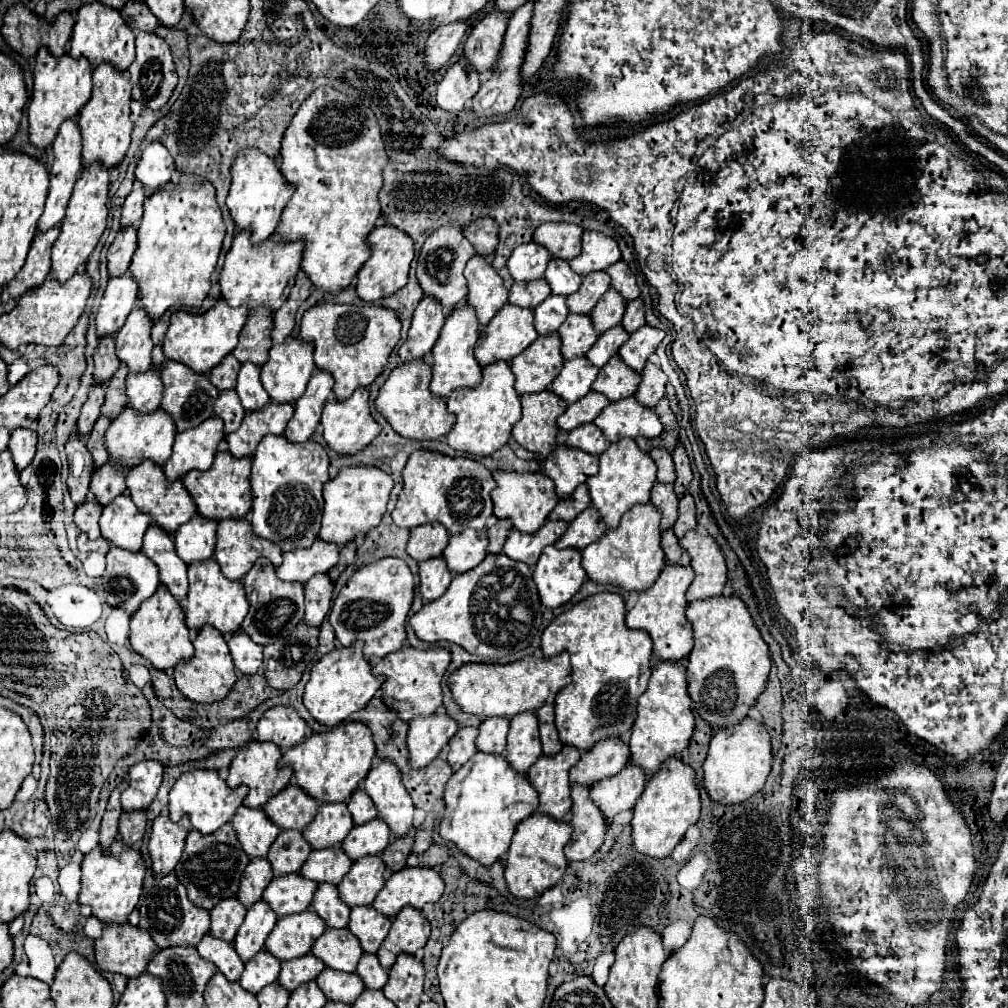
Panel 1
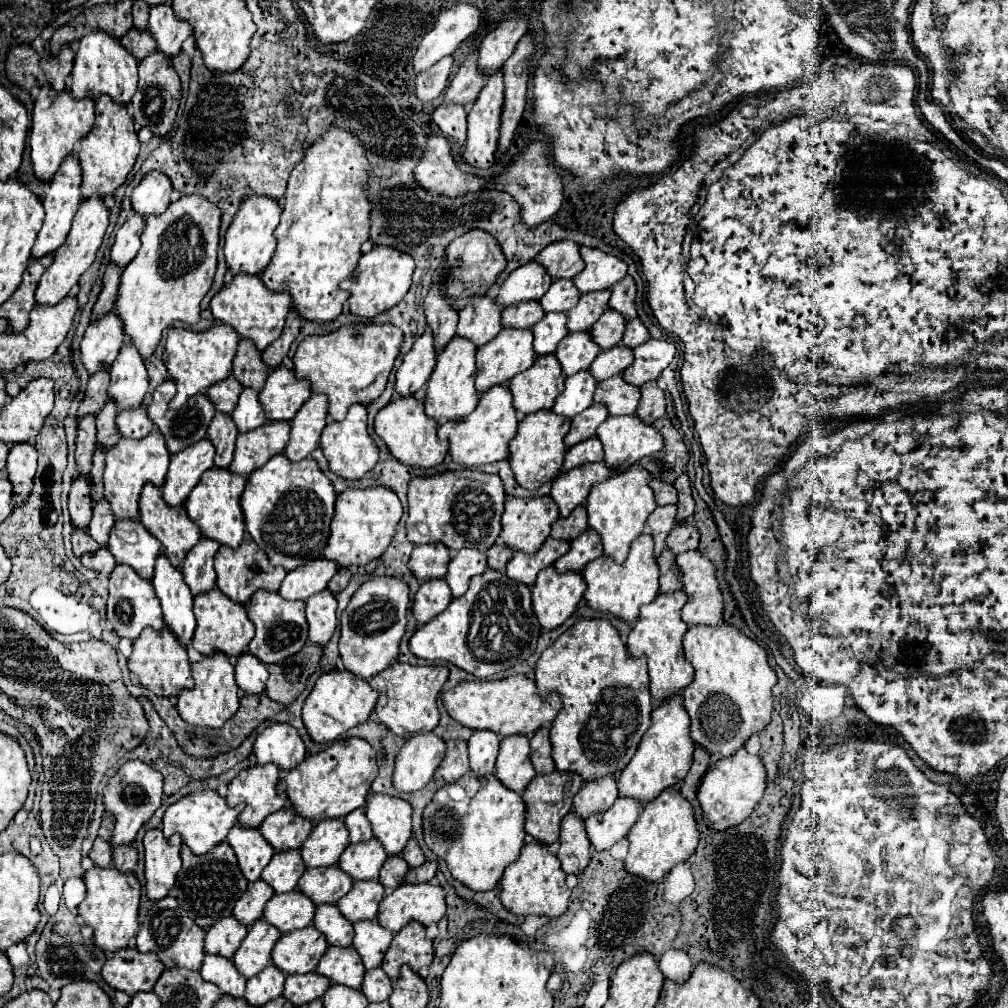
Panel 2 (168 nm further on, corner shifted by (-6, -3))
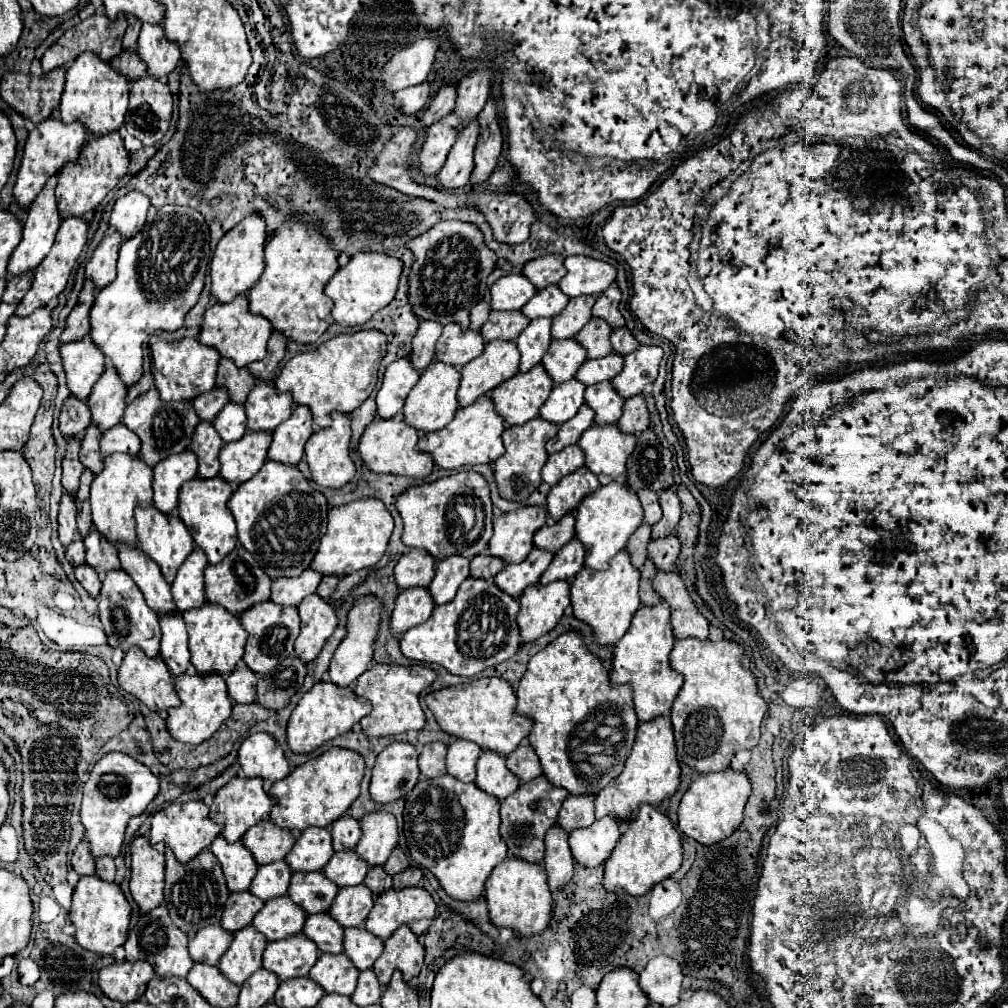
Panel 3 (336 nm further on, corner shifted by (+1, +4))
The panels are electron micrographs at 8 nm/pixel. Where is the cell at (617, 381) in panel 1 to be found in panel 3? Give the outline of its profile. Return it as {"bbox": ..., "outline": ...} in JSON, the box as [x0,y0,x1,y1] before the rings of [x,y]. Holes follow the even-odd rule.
{"bbox":[586,381,624,425],"outline":[[[610,381],[586,387],[586,403],[594,409],[594,413],[596,413],[594,423],[598,423],[598,425],[616,423],[622,415],[622,407],[624,407],[624,399],[620,397],[620,393],[616,393],[616,389],[612,387]]]}

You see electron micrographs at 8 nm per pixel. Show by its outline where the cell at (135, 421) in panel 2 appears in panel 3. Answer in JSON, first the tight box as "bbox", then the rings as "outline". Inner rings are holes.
{"bbox":[100,423,140,457],"outline":[[[118,423],[102,433],[100,451],[102,451],[102,457],[116,453],[116,451],[124,451],[124,453],[134,455],[140,451],[140,437],[134,431],[130,431],[124,423]]]}

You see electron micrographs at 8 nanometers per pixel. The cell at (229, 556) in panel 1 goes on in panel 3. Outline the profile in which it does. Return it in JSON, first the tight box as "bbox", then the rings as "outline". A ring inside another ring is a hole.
{"bbox":[204,543,272,615],"outline":[[[240,543],[232,549],[232,553],[228,553],[228,557],[224,557],[224,561],[220,561],[216,565],[206,565],[204,577],[206,577],[206,599],[224,605],[230,613],[240,615],[244,609],[250,609],[252,605],[260,603],[264,599],[266,601],[270,599],[272,579],[258,565],[254,555],[250,551],[246,551]]]}

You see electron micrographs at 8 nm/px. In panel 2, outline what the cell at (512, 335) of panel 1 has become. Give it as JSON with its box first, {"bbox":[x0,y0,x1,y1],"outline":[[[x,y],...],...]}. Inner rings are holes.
{"bbox":[477,328,535,394],"outline":[[[505,328],[495,340],[477,350],[477,380],[479,394],[501,384],[505,386],[515,374],[527,370],[535,362],[531,330]]]}

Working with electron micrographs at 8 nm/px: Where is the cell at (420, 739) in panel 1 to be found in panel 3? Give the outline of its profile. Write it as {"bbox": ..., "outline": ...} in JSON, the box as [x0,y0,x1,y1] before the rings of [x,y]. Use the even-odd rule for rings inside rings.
{"bbox":[370,741,418,803],"outline":[[[410,741],[390,743],[378,757],[372,769],[370,795],[378,803],[388,803],[406,797],[418,781],[418,749]]]}

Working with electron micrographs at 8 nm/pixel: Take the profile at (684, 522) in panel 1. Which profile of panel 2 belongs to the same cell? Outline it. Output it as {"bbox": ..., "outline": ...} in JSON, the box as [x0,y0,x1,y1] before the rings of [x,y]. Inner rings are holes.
{"bbox":[665,524,699,554],"outline":[[[675,524],[675,528],[669,532],[665,544],[673,554],[681,554],[681,552],[687,552],[687,550],[697,550],[699,548],[699,532],[697,532],[695,526]]]}

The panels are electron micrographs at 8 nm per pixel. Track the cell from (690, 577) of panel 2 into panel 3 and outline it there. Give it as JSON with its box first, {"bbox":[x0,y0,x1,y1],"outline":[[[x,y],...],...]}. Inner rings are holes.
{"bbox":[654,571,708,639],"outline":[[[658,571],[654,577],[654,589],[670,605],[676,639],[680,637],[706,639],[708,637],[708,621],[698,611],[678,571]]]}

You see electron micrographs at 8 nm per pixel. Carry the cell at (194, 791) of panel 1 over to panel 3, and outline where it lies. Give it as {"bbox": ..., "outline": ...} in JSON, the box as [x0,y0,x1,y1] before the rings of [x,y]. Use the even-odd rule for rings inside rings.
{"bbox":[150,799,220,861],"outline":[[[192,799],[186,803],[170,803],[162,811],[152,815],[152,833],[150,841],[158,843],[164,841],[176,855],[178,861],[190,861],[196,857],[204,847],[210,847],[210,843],[220,835],[220,823],[214,823],[210,819],[210,809],[202,799]]]}

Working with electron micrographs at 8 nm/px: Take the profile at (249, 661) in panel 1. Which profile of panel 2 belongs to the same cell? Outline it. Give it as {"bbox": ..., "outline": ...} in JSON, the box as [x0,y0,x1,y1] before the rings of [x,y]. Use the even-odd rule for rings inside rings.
{"bbox":[235,654,269,694],"outline":[[[251,654],[239,656],[239,660],[235,664],[235,680],[237,680],[237,686],[245,694],[265,692],[267,676],[269,676],[267,668],[255,656],[251,656]]]}

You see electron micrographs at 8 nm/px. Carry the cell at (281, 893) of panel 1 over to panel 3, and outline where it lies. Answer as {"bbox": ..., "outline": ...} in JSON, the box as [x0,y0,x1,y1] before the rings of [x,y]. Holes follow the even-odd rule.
{"bbox":[252,895,304,941],"outline":[[[288,895],[266,901],[264,907],[256,913],[252,925],[266,935],[268,941],[284,939],[302,931],[304,925],[304,909],[290,901]]]}

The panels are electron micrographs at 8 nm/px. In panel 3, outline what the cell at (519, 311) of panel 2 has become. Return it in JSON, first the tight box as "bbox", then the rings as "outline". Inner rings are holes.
{"bbox":[482,311,530,341],"outline":[[[490,311],[488,321],[482,325],[482,337],[484,341],[494,339],[510,339],[516,341],[520,331],[530,323],[530,319],[522,311]]]}

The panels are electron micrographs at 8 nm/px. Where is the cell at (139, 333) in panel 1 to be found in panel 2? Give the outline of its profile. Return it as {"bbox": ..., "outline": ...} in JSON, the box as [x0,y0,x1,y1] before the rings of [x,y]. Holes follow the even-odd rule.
{"bbox":[107,342,149,410],"outline":[[[129,342],[121,348],[117,360],[109,368],[109,388],[107,396],[111,402],[115,402],[117,410],[133,410],[139,408],[149,386],[147,368],[141,360],[135,346]]]}

